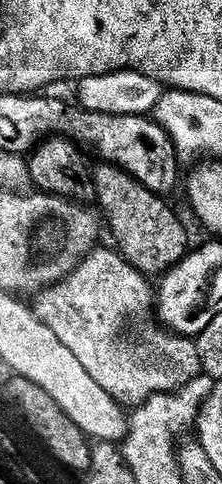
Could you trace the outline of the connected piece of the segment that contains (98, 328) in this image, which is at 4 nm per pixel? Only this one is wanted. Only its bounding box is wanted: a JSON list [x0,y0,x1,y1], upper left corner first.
[34,249,203,405]

